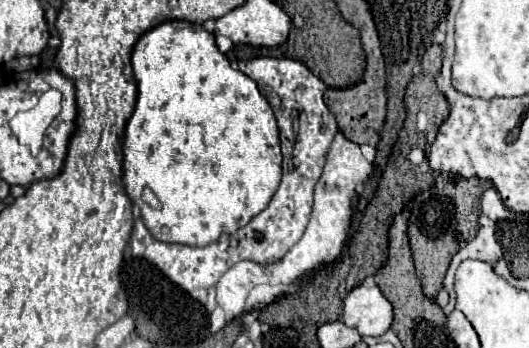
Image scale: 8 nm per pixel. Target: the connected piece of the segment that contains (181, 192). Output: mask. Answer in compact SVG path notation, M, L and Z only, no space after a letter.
M167 20L149 32L145 32L137 44L133 46L131 64L135 72L137 82L137 100L131 118L127 120L125 128L125 142L123 142L123 186L127 196L141 208L141 218L145 220L145 226L149 232L161 240L171 244L187 244L187 246L207 246L219 238L221 232L235 232L241 226L245 226L253 216L257 216L261 210L267 208L269 200L273 198L275 190L281 182L281 148L279 148L279 128L273 116L273 110L269 102L259 92L257 84L243 72L233 70L227 56L217 48L215 36L207 32L201 24L193 24L187 20Z

